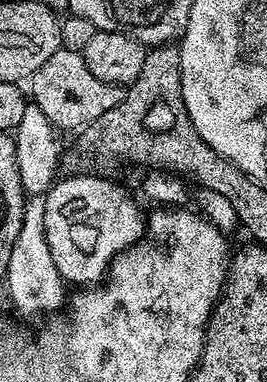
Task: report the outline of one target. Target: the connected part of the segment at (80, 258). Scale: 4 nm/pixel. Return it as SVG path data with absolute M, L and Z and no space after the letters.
M85 174L89 176L69 176L58 179L53 187L45 193L45 213L43 226L47 234L47 242L51 246L51 254L55 258L55 266L61 279L73 286L93 286L106 279L109 263L117 257L118 252L138 243L142 239L141 231L147 228L146 221L141 220L141 208L113 180L104 180L101 174Z

